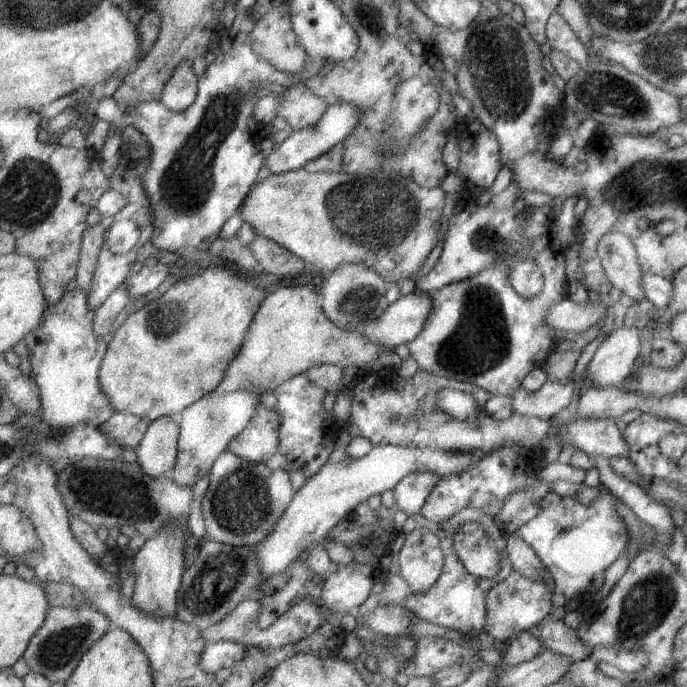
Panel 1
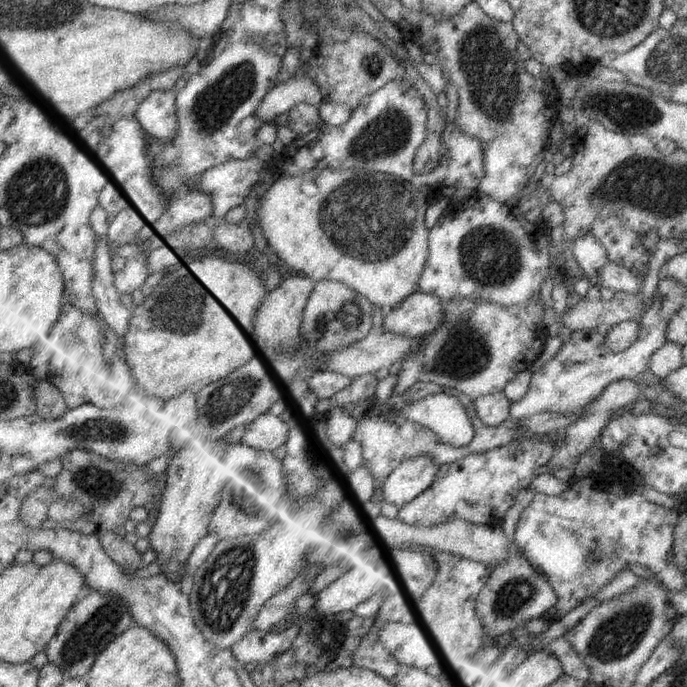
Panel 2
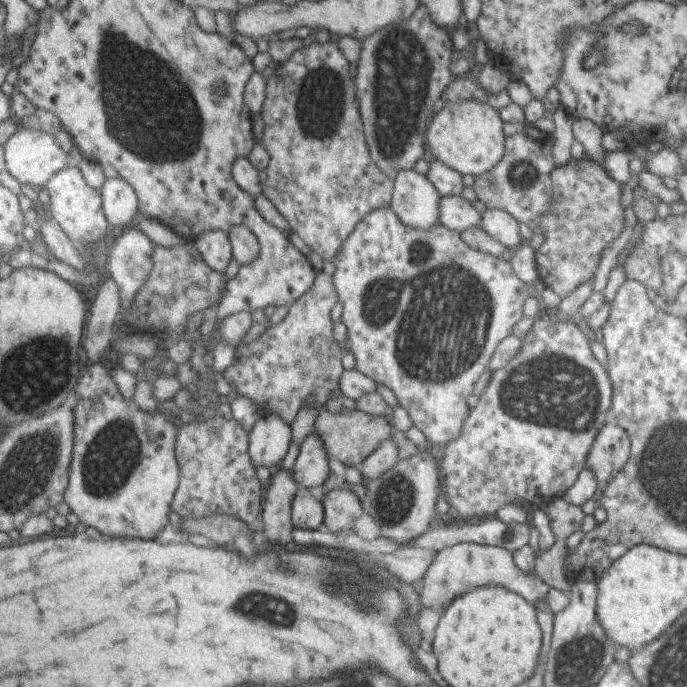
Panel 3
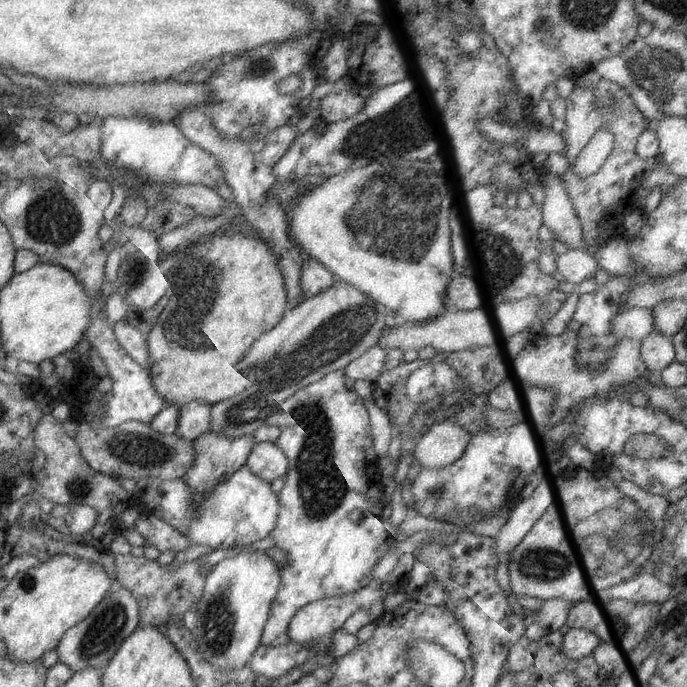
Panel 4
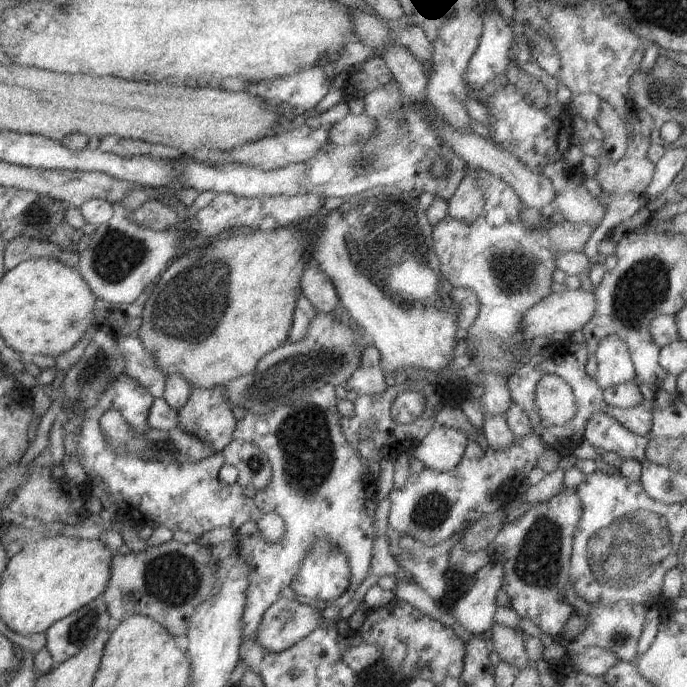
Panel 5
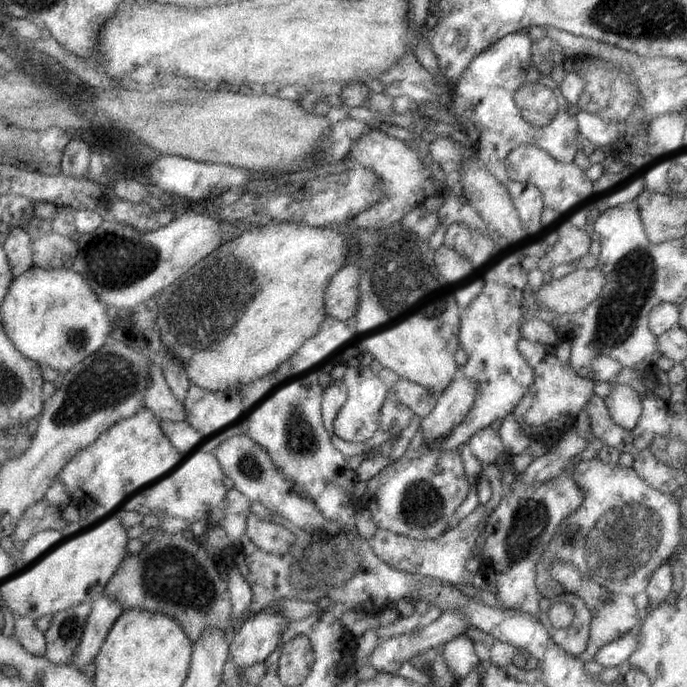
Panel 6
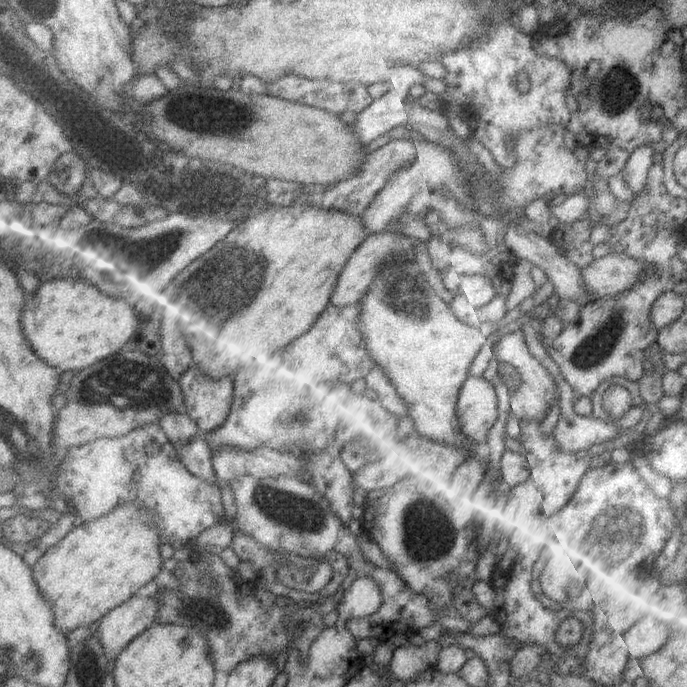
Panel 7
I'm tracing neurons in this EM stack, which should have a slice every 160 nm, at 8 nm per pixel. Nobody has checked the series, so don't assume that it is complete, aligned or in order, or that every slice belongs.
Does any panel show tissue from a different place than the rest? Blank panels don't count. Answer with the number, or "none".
3

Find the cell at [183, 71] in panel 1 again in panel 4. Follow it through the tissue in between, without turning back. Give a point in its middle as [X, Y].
[248, 166]

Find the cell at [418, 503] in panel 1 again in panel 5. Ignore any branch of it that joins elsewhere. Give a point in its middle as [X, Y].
[442, 448]

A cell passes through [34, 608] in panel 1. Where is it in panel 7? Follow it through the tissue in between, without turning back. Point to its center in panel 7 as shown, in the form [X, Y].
[100, 565]

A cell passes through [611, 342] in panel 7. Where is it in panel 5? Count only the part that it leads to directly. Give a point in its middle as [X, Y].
[657, 274]

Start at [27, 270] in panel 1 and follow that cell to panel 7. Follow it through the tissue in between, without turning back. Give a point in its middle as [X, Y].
[66, 323]

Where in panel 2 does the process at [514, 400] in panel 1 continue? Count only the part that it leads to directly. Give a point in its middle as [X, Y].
[574, 377]

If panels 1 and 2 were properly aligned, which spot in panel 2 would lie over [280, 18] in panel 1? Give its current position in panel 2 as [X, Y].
[267, 21]

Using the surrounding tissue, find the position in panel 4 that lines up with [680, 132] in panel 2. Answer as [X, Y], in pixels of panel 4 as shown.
[668, 128]

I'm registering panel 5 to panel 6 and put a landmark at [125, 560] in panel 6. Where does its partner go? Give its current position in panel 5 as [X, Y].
[131, 570]

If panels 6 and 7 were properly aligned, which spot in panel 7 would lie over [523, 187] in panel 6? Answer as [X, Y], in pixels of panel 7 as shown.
[504, 160]

